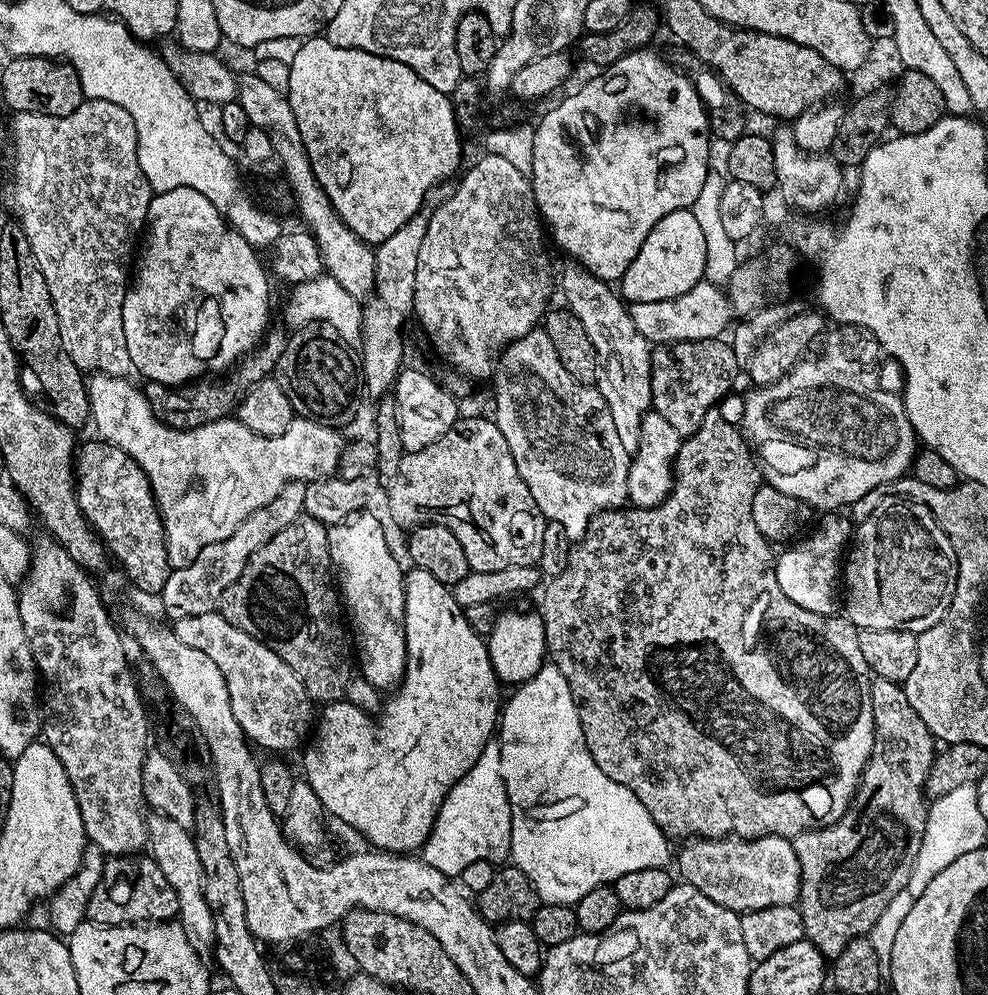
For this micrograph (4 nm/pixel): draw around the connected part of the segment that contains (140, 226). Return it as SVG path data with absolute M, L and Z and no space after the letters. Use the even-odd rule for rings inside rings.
M85 99L84 103L78 106L78 110L65 116L18 112L11 118L13 119L12 208L16 211L15 219L22 226L22 230L30 242L30 250L42 270L42 278L46 278L46 286L50 290L50 298L54 302L54 310L58 314L62 346L66 346L66 354L70 354L74 366L78 366L85 374L131 377L134 369L130 362L130 350L126 350L126 330L122 330L122 306L130 287L130 269L134 264L134 253L137 251L138 241L145 231L148 207L154 195L150 182L146 182L146 174L142 174L142 170L138 166L134 118L130 118L130 114L126 114L126 110L122 110L122 106L114 106L114 102L90 99Z

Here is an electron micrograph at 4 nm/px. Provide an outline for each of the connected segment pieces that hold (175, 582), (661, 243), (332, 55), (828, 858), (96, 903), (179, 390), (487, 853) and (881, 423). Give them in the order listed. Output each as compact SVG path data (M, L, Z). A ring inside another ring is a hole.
M291 480L286 486L282 486L274 502L266 502L266 506L254 510L254 514L250 514L250 518L246 518L246 522L242 522L242 526L238 526L238 530L234 530L230 538L222 538L222 542L210 542L210 546L206 546L206 550L202 550L202 554L198 554L198 558L190 562L190 566L171 569L166 578L166 586L158 594L158 600L169 616L169 621L175 622L182 618L194 618L194 614L217 611L224 592L234 586L242 570L246 570L250 554L254 554L258 546L266 546L266 542L270 542L270 538L274 538L278 530L286 530L290 522L300 519L305 498L305 485L299 480Z
M683 208L674 214L666 214L654 230L642 242L638 258L630 262L624 279L619 281L618 291L625 301L662 302L662 298L678 298L694 285L704 280L706 266L706 238L698 227L698 221L691 210Z
M317 34L305 39L300 45L298 55L294 57L294 62L288 65L290 70L290 86L287 90L287 98L290 102L290 110L294 110L294 118L298 118L298 131L302 133L302 142L306 146L306 154L310 158L310 166L314 170L314 178L326 192L326 198L330 202L340 200L340 204L333 204L334 210L341 214L342 222L348 220L404 220L410 222L414 214L418 214L425 207L428 192L436 188L440 183L447 181L448 176L457 175L456 167L460 164L460 128L455 109L452 107L452 97L442 90L434 90L430 82L418 78L410 66L402 62L394 62L394 58L386 58L378 54L370 54L366 50L357 48L343 48L334 46L327 35ZM364 208L380 208L380 212L364 212Z
M873 679L870 706L874 710L876 741L872 757L860 775L860 785L856 788L851 808L841 820L791 837L800 867L798 907L804 934L825 958L842 954L855 936L868 936L871 933L874 922L878 922L890 898L905 891L918 858L918 850L922 850L922 834L926 834L930 800L925 795L925 784L933 757L938 752L932 731L926 722L922 722L922 718L918 718L914 706L910 706L910 698L906 698L903 687L895 680Z
M148 854L114 856L104 861L102 882L90 894L87 919L101 926L136 926L141 922L172 922L180 915L178 894L166 882L166 874Z
M269 327L259 345L247 353L223 378L201 378L183 387L147 381L142 391L156 417L169 428L179 429L197 428L210 422L229 419L242 402L242 398L246 398L248 391L275 373L276 363L282 350L286 350L289 337L289 333L283 327L280 328Z
M493 738L482 750L478 762L468 773L459 780L448 792L448 796L442 802L440 812L432 827L432 833L422 849L422 859L434 870L442 870L450 878L459 877L470 862L487 860L489 864L496 866L509 859L512 851L512 815L510 814L510 802L506 794L506 786L502 782L502 762L500 761L500 741Z
M845 324L833 327L833 329L833 332L831 329L827 333L826 339L823 341L823 344L825 343L824 353L821 356L816 356L813 360L811 358L801 360L778 382L753 387L751 389L753 392L744 400L742 431L745 440L748 441L753 453L758 457L759 463L767 469L767 483L773 484L778 490L782 490L782 494L790 494L794 498L806 502L813 510L820 510L820 508L828 508L824 510L843 509L840 508L843 504L844 507L851 506L854 502L858 502L858 498L862 498L862 494L870 494L870 490L874 490L886 482L902 479L902 477L909 475L918 451L918 437L904 409L903 399L897 393L895 396L894 393L887 392L880 385L880 356L882 357L882 349L876 335L868 328L860 327L859 324Z

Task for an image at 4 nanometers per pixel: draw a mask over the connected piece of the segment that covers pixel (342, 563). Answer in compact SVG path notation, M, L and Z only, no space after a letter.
M372 510L355 512L346 518L342 518L342 522L331 525L328 528L328 545L330 546L330 558L335 575L338 577L338 592L342 597L343 607L346 609L346 620L350 625L350 636L354 641L354 656L358 661L359 675L364 676L368 682L379 690L392 690L399 685L400 680L404 676L404 668L408 664L408 655L406 654L406 634L404 633L404 578L406 575L405 569L400 569L400 564L396 561L396 556L392 553L392 548L388 545L388 536L384 533L384 528L380 525L378 517L372 513Z

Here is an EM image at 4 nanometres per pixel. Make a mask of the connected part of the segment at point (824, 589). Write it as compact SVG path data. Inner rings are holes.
M844 514L825 515L828 517L821 522L820 529L813 536L805 535L797 539L795 543L781 551L785 551L784 553L776 556L776 577L782 594L786 594L790 602L798 602L802 610L810 610L823 616L833 615L837 611L842 557L845 555L846 545L854 536L853 521L847 515L844 515L845 517L840 515Z

